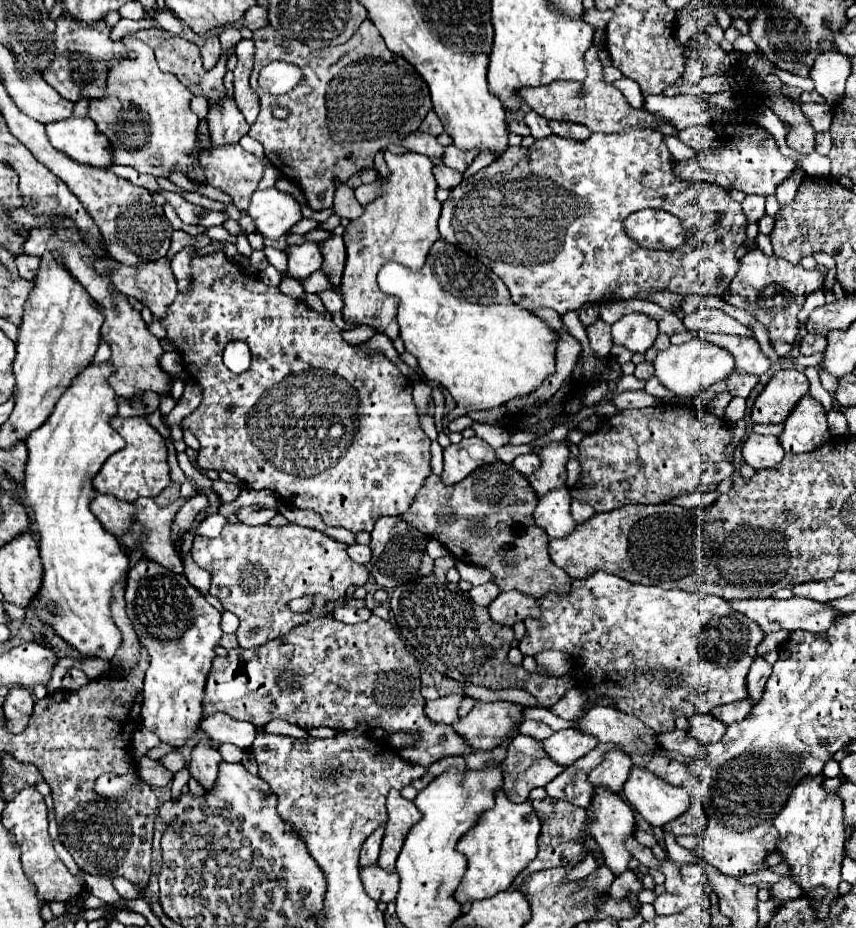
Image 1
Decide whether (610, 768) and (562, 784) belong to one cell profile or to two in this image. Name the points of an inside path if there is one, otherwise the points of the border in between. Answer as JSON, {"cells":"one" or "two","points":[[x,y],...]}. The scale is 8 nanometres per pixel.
{"cells":"two","points":[[594,788],[594,785],[590,784],[589,773],[604,761],[604,754],[612,750],[620,750]]}

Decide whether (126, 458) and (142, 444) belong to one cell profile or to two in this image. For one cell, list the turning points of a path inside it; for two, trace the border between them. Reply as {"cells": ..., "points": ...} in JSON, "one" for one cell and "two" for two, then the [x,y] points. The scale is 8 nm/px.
{"cells":"one","points":[[136,453]]}

